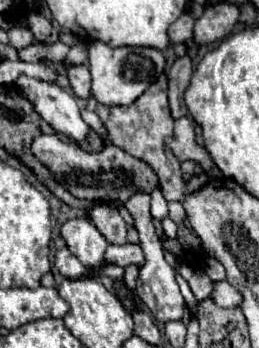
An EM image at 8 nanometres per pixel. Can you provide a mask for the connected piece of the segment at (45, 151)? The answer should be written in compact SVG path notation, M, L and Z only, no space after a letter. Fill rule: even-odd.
M40 135L32 143L32 153L44 167L52 173L56 183L60 183L68 193L76 195L78 199L114 199L114 201L128 201L136 191L152 193L158 187L158 177L154 171L140 159L124 153L114 145L106 145L100 153L88 153L80 149L76 143L64 143L56 135Z

